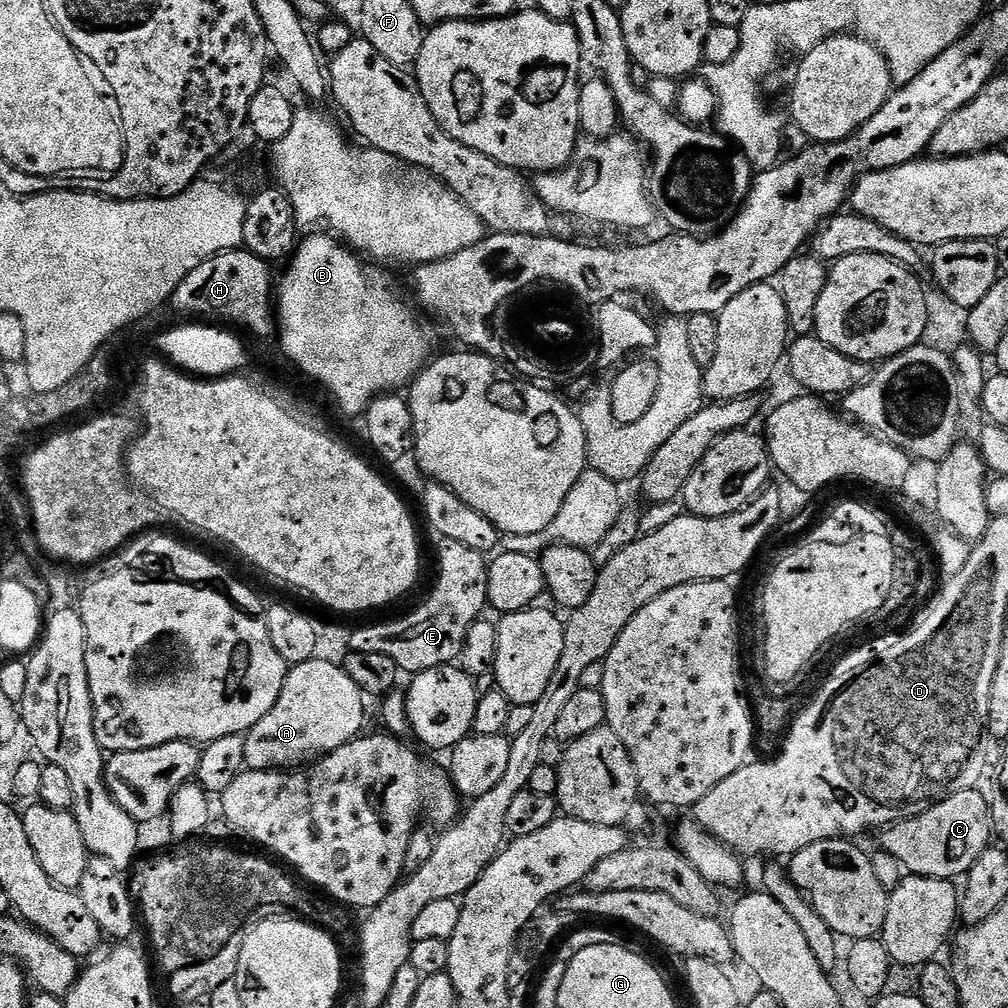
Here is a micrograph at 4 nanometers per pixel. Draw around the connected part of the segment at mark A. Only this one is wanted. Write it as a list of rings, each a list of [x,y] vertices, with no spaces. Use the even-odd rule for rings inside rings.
[[[317,658],[291,665],[278,702],[270,714],[244,736],[245,769],[254,772],[296,770],[321,760],[361,735],[364,703],[364,693],[339,663]]]

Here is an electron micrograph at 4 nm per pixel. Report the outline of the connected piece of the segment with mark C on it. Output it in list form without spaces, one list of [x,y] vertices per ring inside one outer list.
[[[967,788],[966,790],[962,790],[958,794],[954,794],[950,798],[946,798],[945,800],[939,800],[936,805],[932,808],[927,808],[925,812],[922,814],[918,814],[914,818],[910,818],[909,820],[899,820],[897,824],[890,824],[887,828],[883,829],[879,833],[880,836],[880,845],[879,847],[883,849],[883,851],[890,852],[894,854],[896,858],[898,858],[900,865],[903,866],[905,873],[914,875],[914,876],[929,876],[930,878],[938,878],[939,880],[950,880],[955,881],[957,879],[956,876],[960,876],[959,878],[967,877],[968,871],[970,870],[970,866],[974,866],[974,862],[978,862],[978,858],[982,858],[982,854],[986,851],[987,848],[993,843],[994,840],[994,829],[992,826],[992,810],[990,807],[990,800],[987,795],[984,796],[980,793],[980,790],[976,788]]]

